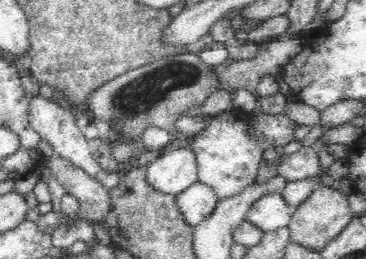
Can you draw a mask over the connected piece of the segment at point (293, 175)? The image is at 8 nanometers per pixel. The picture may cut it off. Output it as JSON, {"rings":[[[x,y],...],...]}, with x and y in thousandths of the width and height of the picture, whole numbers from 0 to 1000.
{"rings":[[[825,564],[811,587],[765,602],[757,676],[784,703],[855,687],[877,672],[874,618],[858,564]]]}

